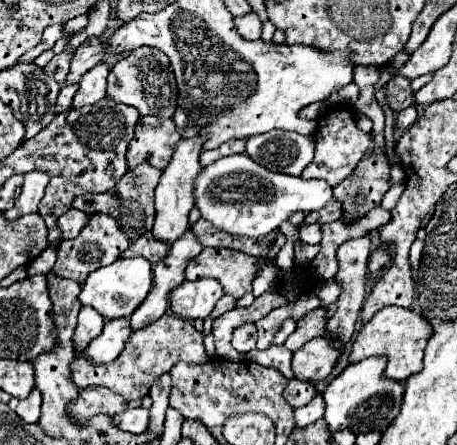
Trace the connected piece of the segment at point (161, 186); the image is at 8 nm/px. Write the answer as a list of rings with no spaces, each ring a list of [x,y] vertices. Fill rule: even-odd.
[[[192,137],[192,139],[180,139],[172,161],[168,163],[168,167],[162,171],[162,179],[156,187],[156,223],[152,229],[152,235],[156,235],[156,239],[160,239],[162,243],[174,243],[176,239],[180,239],[180,235],[184,235],[184,231],[188,231],[188,213],[194,207],[194,195],[192,195],[192,187],[196,181],[196,175],[200,175],[202,167],[198,163],[200,151],[202,151],[202,143],[206,137]]]

